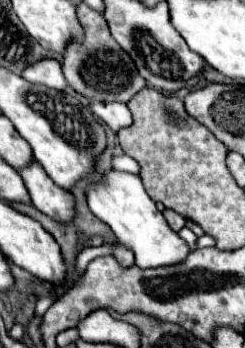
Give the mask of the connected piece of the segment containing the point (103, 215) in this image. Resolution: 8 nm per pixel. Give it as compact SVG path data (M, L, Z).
M112 170L108 172L106 180L100 184L94 184L86 190L88 194L88 206L90 210L102 220L106 222L114 236L116 242L112 244L102 244L102 246L92 246L80 252L78 256L78 264L76 264L76 274L84 272L88 262L102 256L102 254L110 254L114 252L116 246L124 246L128 250L134 252L134 264L138 268L162 268L162 266L176 266L180 262L186 260L186 256L192 252L190 246L168 226L166 218L162 216L162 212L156 208L154 200L146 194L140 176L136 174L128 174L128 172L118 172Z

